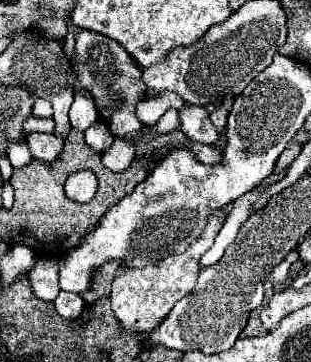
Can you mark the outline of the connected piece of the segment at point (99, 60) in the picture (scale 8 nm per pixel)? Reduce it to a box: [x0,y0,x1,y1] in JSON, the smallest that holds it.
[76,31,222,165]

